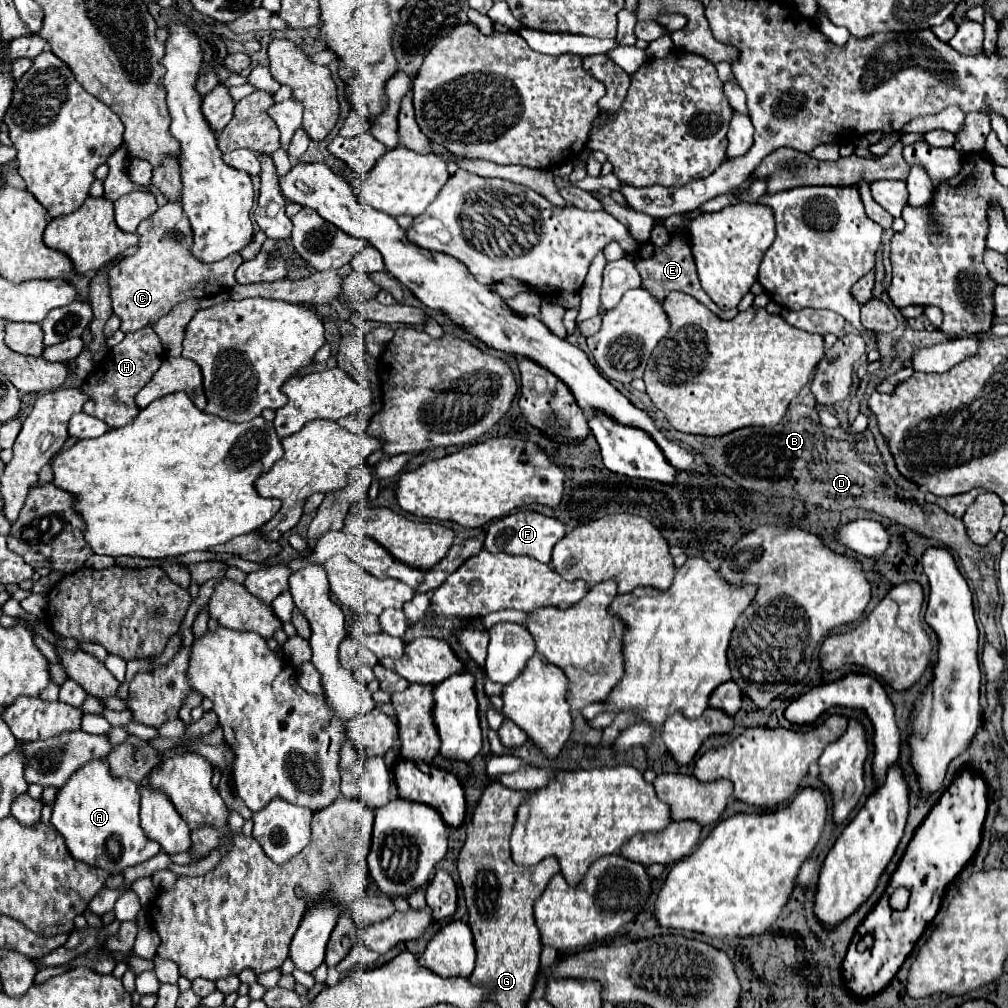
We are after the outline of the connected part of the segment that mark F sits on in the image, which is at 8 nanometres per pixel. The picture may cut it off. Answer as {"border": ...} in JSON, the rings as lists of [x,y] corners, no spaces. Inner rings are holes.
{"border":[[[518,511],[518,513],[506,515],[506,517],[494,521],[488,527],[486,539],[484,539],[484,549],[490,553],[504,551],[508,555],[528,555],[528,557],[534,557],[536,561],[550,563],[552,547],[564,537],[564,533],[566,533],[566,527],[558,519],[544,517],[544,515],[534,513],[534,511]]]}

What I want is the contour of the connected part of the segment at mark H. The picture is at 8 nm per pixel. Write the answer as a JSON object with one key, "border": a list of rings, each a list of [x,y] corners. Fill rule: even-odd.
{"border":[[[146,325],[144,329],[138,329],[134,333],[128,333],[122,339],[122,343],[110,349],[104,363],[82,381],[80,389],[88,395],[88,401],[82,411],[96,419],[102,419],[108,427],[124,427],[132,423],[140,411],[138,405],[134,403],[134,395],[158,371],[160,359],[162,359],[162,347],[160,347],[160,339],[152,331],[152,325]]]}

